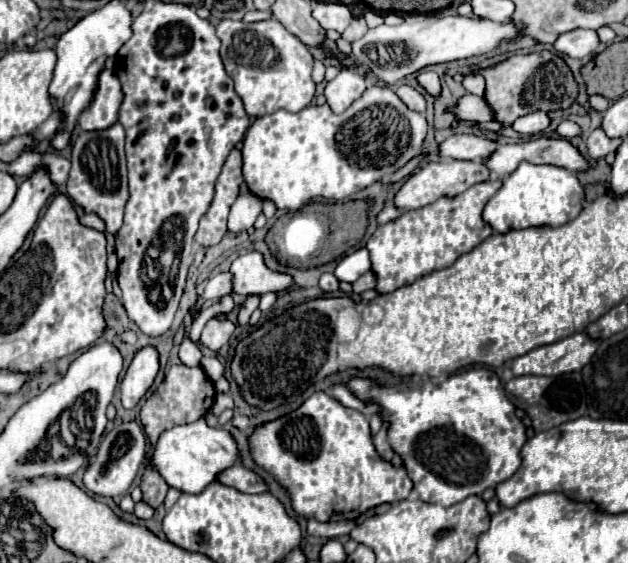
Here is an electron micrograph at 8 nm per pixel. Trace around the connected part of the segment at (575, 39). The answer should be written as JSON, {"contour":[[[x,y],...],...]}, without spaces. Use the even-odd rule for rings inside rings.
{"contour":[[[572,30],[554,42],[556,52],[568,54],[572,58],[586,58],[590,54],[596,54],[598,46],[600,38],[596,30]]]}

